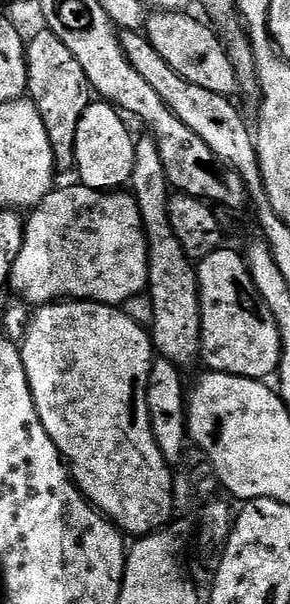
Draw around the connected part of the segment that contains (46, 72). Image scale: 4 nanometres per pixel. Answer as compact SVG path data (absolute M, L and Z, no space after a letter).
M46 26L40 27L40 32L33 33L31 41L29 39L26 41L25 63L27 65L26 95L41 114L52 141L59 142L63 136L59 127L66 120L74 121L81 108L79 99L83 96L83 88L85 92L81 66L77 58L73 58L73 54L69 52L68 46L55 37Z

